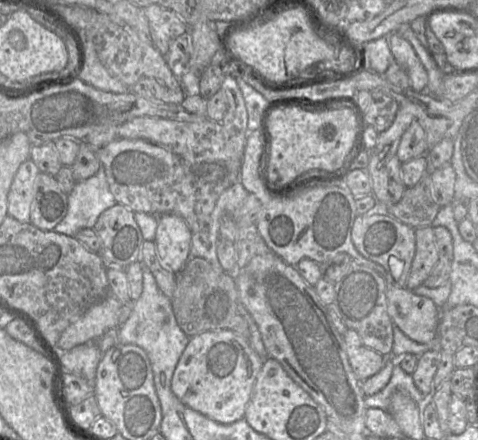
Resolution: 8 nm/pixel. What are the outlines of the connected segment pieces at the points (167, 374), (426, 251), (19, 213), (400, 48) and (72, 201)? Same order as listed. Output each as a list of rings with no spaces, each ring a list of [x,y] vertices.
[[[144,269],[144,271],[143,271],[143,290],[142,290],[142,293],[137,300],[132,301],[131,314],[128,317],[128,319],[119,327],[119,329],[117,329],[117,337],[118,337],[118,343],[136,345],[136,346],[142,348],[146,352],[146,354],[150,360],[151,366],[152,366],[155,388],[156,388],[156,386],[158,387],[159,383],[164,384],[165,388],[166,388],[166,381],[169,381],[169,383],[171,383],[171,379],[172,379],[174,370],[176,368],[176,365],[177,365],[183,351],[185,350],[185,348],[189,342],[190,337],[188,335],[186,335],[181,330],[181,328],[178,326],[176,319],[175,319],[175,316],[174,316],[174,313],[173,313],[173,310],[172,310],[171,299],[167,296],[165,296],[159,290],[153,275],[147,269]]]
[[[432,225],[415,228],[415,234],[415,255],[404,286],[410,290],[423,284],[438,263],[440,257]]]
[[[28,159],[18,168],[12,181],[8,197],[8,216],[21,223],[29,223],[34,199],[34,183],[41,173],[36,164]]]
[[[398,33],[389,35],[387,41],[395,62],[409,76],[410,88],[415,92],[421,92],[427,86],[430,88],[427,72],[409,41]]]
[[[101,168],[98,173],[86,180],[79,181],[68,193],[68,211],[63,220],[54,228],[54,232],[75,236],[83,228],[93,228],[99,216],[117,202],[109,189],[105,173]]]

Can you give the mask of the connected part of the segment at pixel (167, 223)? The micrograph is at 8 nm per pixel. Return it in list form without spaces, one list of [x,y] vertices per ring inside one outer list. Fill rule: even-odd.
[[[173,213],[158,215],[157,221],[153,242],[158,260],[162,267],[177,273],[190,258],[191,231],[185,220]]]

